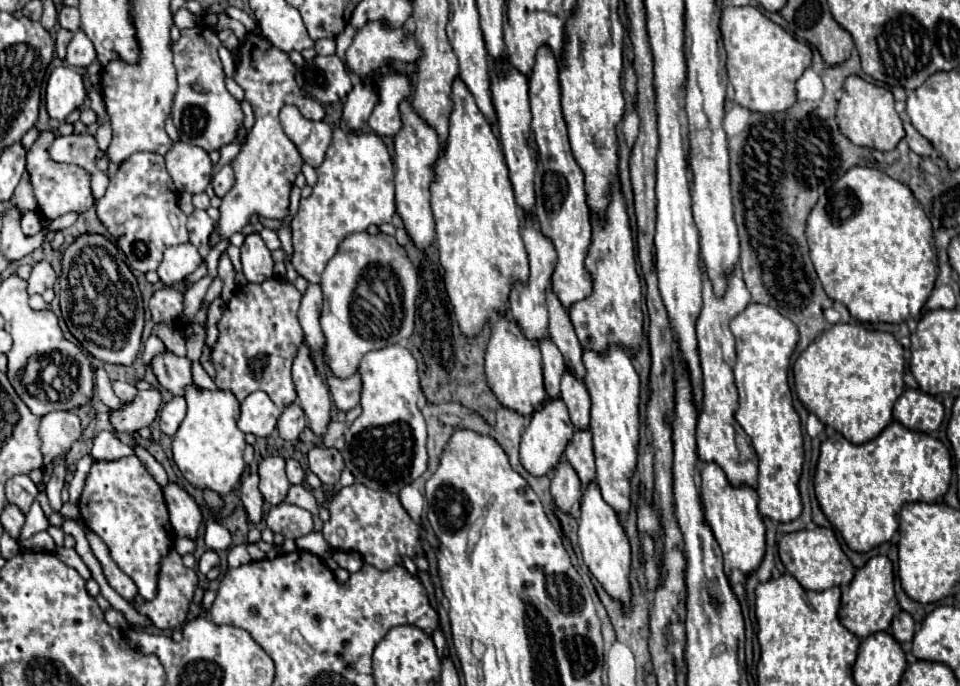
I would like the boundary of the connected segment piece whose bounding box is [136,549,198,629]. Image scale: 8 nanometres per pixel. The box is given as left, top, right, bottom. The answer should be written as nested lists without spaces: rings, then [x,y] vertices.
[[[170,549],[160,563],[160,577],[158,577],[158,593],[152,601],[136,605],[138,613],[142,613],[144,617],[148,617],[152,621],[152,625],[156,625],[158,629],[176,629],[178,625],[182,625],[186,621],[188,615],[188,605],[192,601],[194,589],[196,589],[196,573],[188,567],[184,567],[182,557],[176,553],[176,549]]]

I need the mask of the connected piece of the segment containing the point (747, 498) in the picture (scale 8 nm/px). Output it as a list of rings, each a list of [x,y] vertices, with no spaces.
[[[706,463],[702,469],[700,495],[704,507],[704,523],[712,529],[724,555],[724,573],[732,575],[732,571],[738,569],[742,575],[752,575],[762,563],[766,549],[766,529],[758,511],[756,491],[750,487],[732,487],[716,463]]]

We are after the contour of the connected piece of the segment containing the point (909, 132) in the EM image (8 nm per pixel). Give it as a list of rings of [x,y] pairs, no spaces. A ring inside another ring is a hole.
[[[904,121],[904,129],[906,129],[906,143],[910,145],[910,149],[914,151],[914,153],[918,153],[918,155],[922,155],[922,157],[928,157],[934,149],[932,149],[932,145],[930,145],[930,141],[928,139],[924,139],[914,127],[912,127],[912,123],[910,121]]]

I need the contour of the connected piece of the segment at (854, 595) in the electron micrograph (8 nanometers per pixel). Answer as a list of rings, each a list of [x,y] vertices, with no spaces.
[[[876,555],[862,569],[856,571],[846,593],[842,593],[840,621],[856,637],[864,639],[866,635],[872,635],[872,633],[878,633],[878,631],[888,631],[896,611],[898,611],[898,601],[896,601],[896,595],[894,595],[892,561],[886,555]]]

